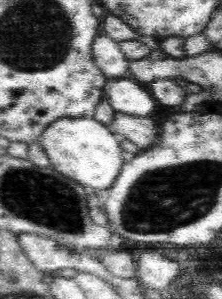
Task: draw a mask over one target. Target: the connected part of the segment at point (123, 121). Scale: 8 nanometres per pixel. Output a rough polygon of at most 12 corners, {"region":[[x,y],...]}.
{"region":[[115,112],[112,132],[141,151],[154,146],[150,117]]}

